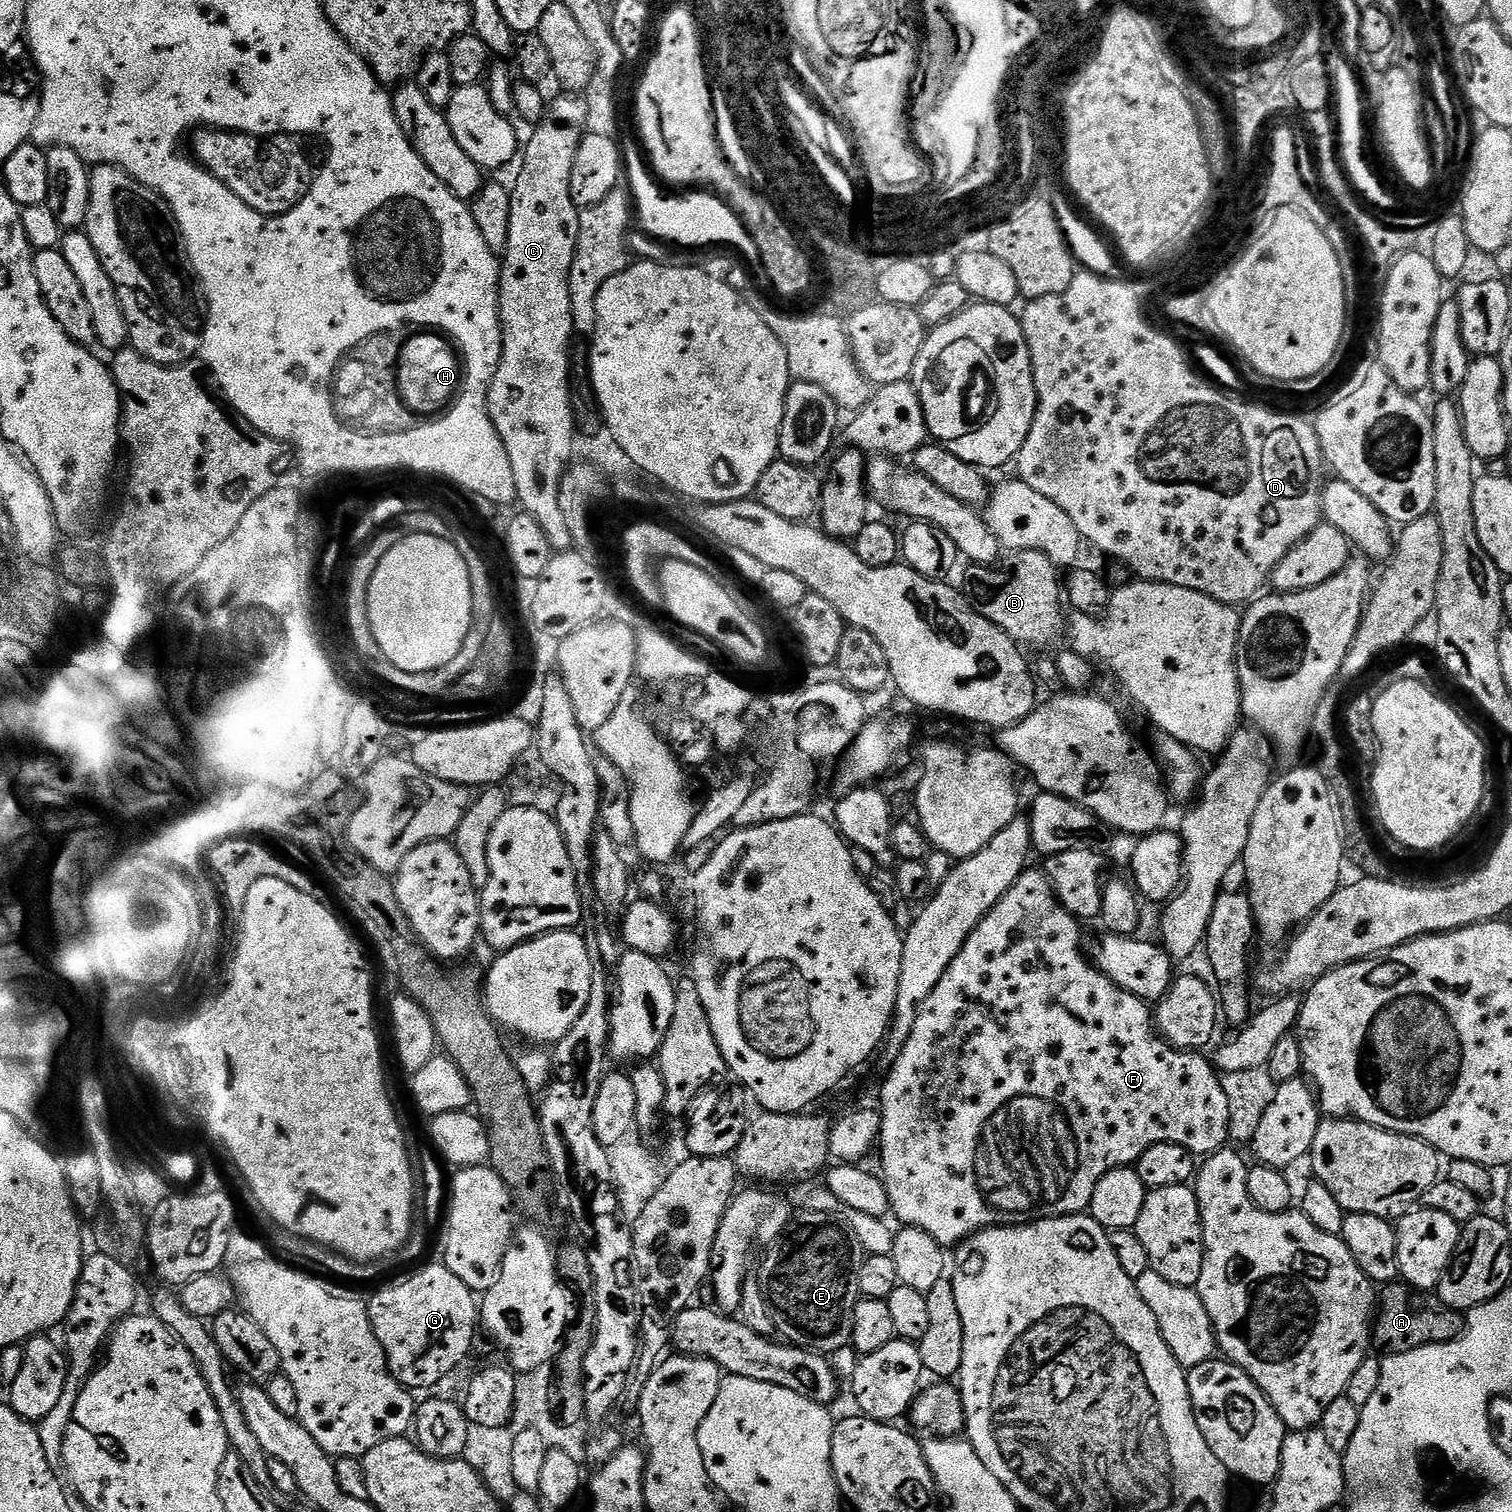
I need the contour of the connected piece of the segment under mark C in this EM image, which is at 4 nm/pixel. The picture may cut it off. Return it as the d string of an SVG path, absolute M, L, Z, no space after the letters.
M549 111L535 125L536 133L528 140L528 145L523 145L522 159L519 161L520 173L516 176L516 185L511 185L510 191L512 201L510 202L510 234L508 235L508 245L502 254L500 265L500 327L504 330L504 349L500 355L499 364L495 365L493 374L490 376L488 389L488 414L492 417L498 434L506 446L507 457L510 458L511 469L514 473L516 497L521 509L530 513L542 526L548 540L555 551L569 551L572 545L572 538L567 527L566 519L559 506L559 485L561 484L562 473L565 471L566 462L571 456L571 442L577 439L576 420L572 417L572 396L568 393L568 343L574 337L572 326L572 303L570 302L570 270L576 257L576 239L580 233L580 213L581 209L574 204L574 199L570 194L571 170L576 162L576 151L579 148L582 137L582 128L576 125L564 112Z

